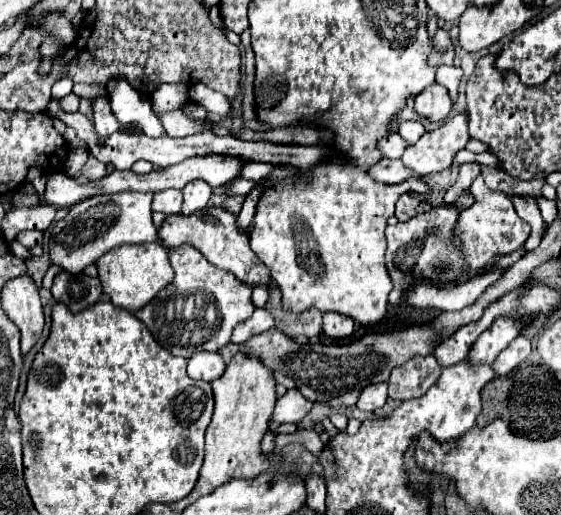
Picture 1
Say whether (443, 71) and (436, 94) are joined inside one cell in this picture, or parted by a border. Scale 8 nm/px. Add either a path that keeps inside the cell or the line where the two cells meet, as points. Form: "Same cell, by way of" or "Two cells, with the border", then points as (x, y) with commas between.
Two cells, with the border (436, 82), (439, 85), (443, 85), (443, 87), (447, 88), (447, 91), (449, 92), (449, 95), (451, 96), (451, 99), (454, 102)

